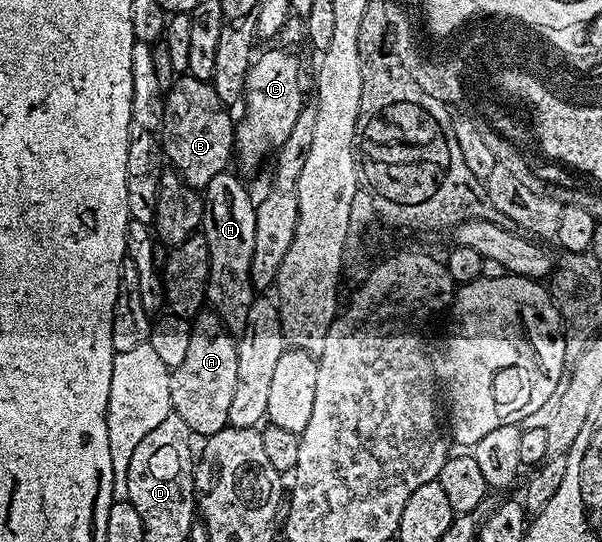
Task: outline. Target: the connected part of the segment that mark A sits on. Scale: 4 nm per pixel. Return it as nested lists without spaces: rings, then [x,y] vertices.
[[[202,309],[192,320],[191,345],[183,365],[172,368],[171,381],[172,414],[183,417],[193,430],[194,436],[208,437],[230,426],[228,413],[231,397],[235,394],[237,376],[237,345],[217,312]]]

